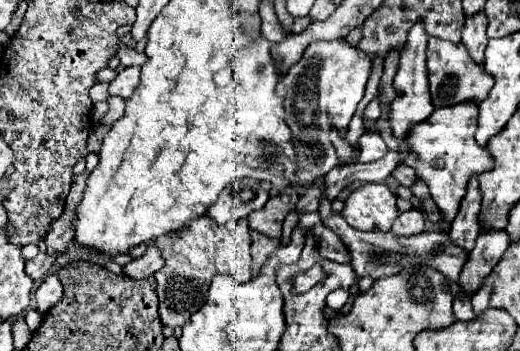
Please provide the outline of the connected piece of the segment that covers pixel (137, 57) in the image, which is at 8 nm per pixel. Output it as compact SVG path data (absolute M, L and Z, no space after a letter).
M122 45L122 47L116 51L116 57L120 59L122 67L144 65L144 61L146 61L146 55L144 55L144 53L138 53L138 51L134 51L134 49L128 49L126 45Z

